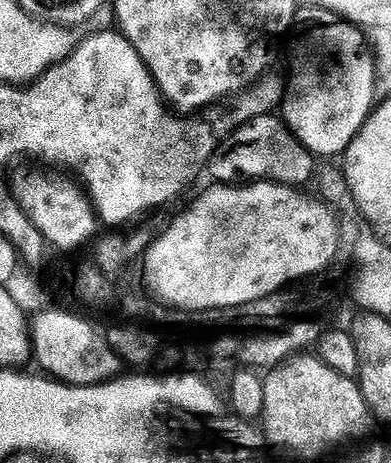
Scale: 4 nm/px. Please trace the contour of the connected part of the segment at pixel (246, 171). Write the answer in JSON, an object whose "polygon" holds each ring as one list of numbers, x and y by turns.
{"polygon":[[274,114,263,115,244,127,237,127,220,142,209,164,209,175,219,185,239,185,244,181,270,181,285,187,306,188,306,183,316,178,316,156,305,150,301,141]]}

